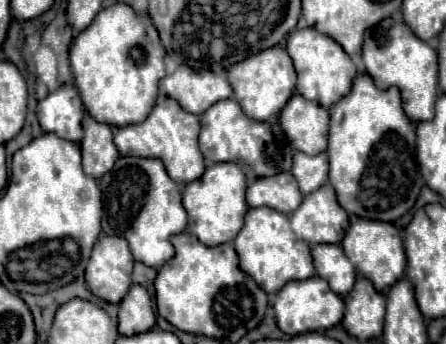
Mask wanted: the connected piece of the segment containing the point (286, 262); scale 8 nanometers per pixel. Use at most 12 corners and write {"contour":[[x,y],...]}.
{"contour":[[250,208],[234,240],[240,270],[268,294],[314,276],[288,216]]}

